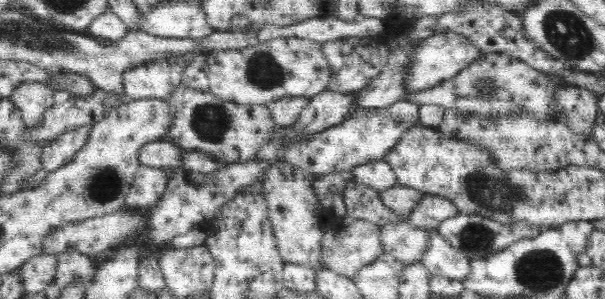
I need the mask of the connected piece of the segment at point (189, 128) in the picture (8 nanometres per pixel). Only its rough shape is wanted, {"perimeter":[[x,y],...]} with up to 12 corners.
{"perimeter":[[183,83],[164,139],[224,165],[253,160],[278,127]]}

